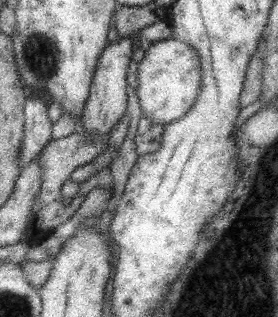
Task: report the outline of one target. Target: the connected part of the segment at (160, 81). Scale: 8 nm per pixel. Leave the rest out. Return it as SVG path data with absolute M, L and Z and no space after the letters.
M172 36L151 44L144 58L138 62L138 90L143 116L153 124L167 124L183 118L197 101L201 92L201 58L197 50L187 42L181 42Z

